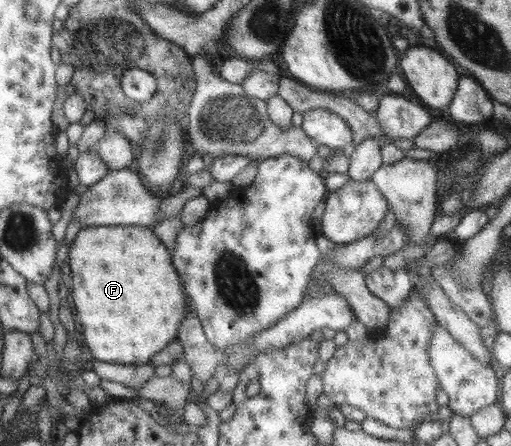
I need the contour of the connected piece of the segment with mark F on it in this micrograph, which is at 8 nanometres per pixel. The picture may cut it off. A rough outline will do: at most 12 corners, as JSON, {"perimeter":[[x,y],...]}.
{"perimeter":[[81,227],[68,264],[92,357],[148,364],[185,289],[153,228]]}

